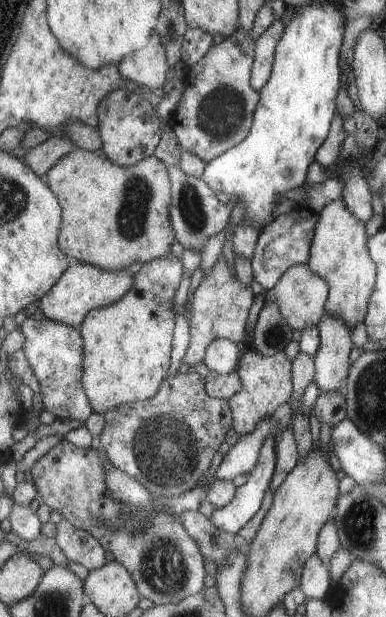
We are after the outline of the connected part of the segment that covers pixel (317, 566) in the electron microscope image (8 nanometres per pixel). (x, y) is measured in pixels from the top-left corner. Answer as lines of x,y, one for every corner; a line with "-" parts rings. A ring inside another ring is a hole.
316,553
311,554
302,567
301,581
298,585
300,590
305,594
306,599
323,599
329,584
328,566
319,559

